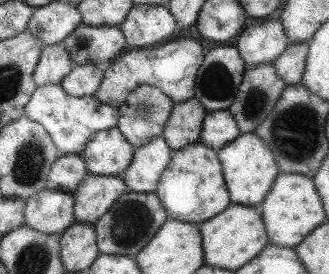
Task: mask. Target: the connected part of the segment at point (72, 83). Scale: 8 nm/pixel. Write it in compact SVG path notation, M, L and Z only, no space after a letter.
M76 65L63 77L59 85L68 96L93 96L102 79L103 73L94 65Z

